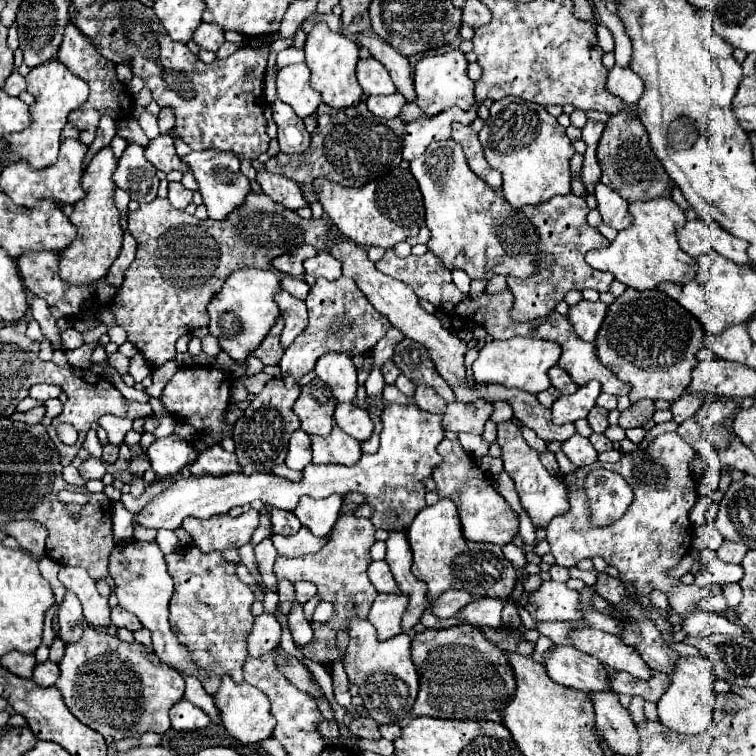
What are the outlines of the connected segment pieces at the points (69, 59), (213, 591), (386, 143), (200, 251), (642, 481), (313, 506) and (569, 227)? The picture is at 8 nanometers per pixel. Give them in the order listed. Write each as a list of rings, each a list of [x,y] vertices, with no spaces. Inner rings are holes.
[[[67,26],[65,30],[65,38],[61,42],[61,50],[59,50],[59,62],[63,62],[73,74],[77,74],[81,80],[85,80],[89,84],[89,98],[69,114],[69,122],[81,130],[79,140],[85,146],[91,146],[95,132],[97,132],[97,124],[101,120],[101,116],[111,116],[113,120],[121,120],[125,114],[131,114],[133,110],[133,96],[131,92],[127,92],[125,86],[121,86],[121,82],[115,76],[115,64],[109,62],[107,58],[103,58],[97,48],[93,46],[93,42],[89,42],[89,38],[75,26]]]
[[[183,546],[179,552],[165,556],[165,562],[167,562],[169,576],[175,580],[175,592],[173,592],[171,604],[169,604],[169,612],[171,612],[169,624],[171,624],[171,630],[175,632],[175,636],[181,640],[181,644],[187,648],[189,658],[205,672],[205,676],[201,678],[205,692],[213,696],[219,690],[219,682],[225,674],[231,676],[235,682],[243,682],[243,664],[247,658],[245,640],[253,626],[251,604],[253,604],[255,596],[253,596],[251,588],[237,578],[235,564],[227,562],[223,558],[223,554],[219,554],[219,552],[203,554],[201,550],[197,550],[197,546]]]
[[[361,102],[359,106],[351,106],[347,110],[333,110],[321,104],[317,112],[319,112],[319,132],[311,138],[311,146],[301,154],[279,152],[277,156],[269,158],[269,162],[265,164],[267,172],[275,172],[295,180],[303,192],[303,198],[309,204],[317,202],[311,184],[319,176],[331,182],[339,182],[343,186],[359,188],[399,166],[401,148],[403,148],[403,128],[405,128],[401,118],[383,120],[371,114],[365,102]]]
[[[251,192],[241,208],[237,208],[227,220],[197,220],[185,210],[177,210],[169,204],[167,198],[155,198],[149,204],[141,204],[139,210],[129,212],[129,232],[137,240],[137,258],[129,266],[125,274],[125,282],[117,290],[111,310],[119,326],[127,330],[129,342],[141,350],[143,358],[151,364],[151,368],[163,366],[169,360],[175,360],[175,342],[193,332],[195,328],[209,326],[207,304],[221,290],[225,278],[229,278],[235,270],[245,270],[257,266],[259,270],[271,268],[271,260],[293,250],[301,244],[311,244],[317,250],[325,250],[325,234],[329,232],[329,224],[321,220],[303,220],[297,212],[287,210],[285,206],[273,202],[267,194]]]
[[[667,432],[657,436],[645,452],[635,450],[633,454],[625,454],[617,464],[605,466],[597,460],[591,466],[577,468],[577,480],[569,488],[571,510],[563,516],[553,518],[547,526],[545,538],[557,564],[571,568],[583,558],[601,556],[609,566],[615,566],[619,570],[619,578],[623,582],[635,586],[635,592],[639,596],[649,596],[653,590],[659,590],[669,598],[669,606],[679,616],[697,610],[699,602],[711,597],[713,592],[695,584],[683,584],[679,578],[667,574],[667,570],[675,568],[691,548],[689,512],[697,502],[697,492],[689,472],[689,462],[693,460],[693,456],[695,450],[687,442],[683,442],[677,432]],[[593,468],[619,472],[635,490],[635,500],[629,510],[615,524],[605,528],[593,528],[587,520],[587,496],[583,490],[583,480]]]
[[[331,494],[323,500],[303,496],[299,500],[299,506],[295,508],[295,516],[315,536],[327,536],[339,518],[341,504],[343,504],[343,498],[337,494]]]
[[[567,194],[567,196],[555,196],[543,204],[537,206],[525,206],[521,208],[527,218],[535,224],[539,238],[541,238],[541,260],[539,260],[539,272],[533,278],[507,278],[509,290],[515,296],[515,304],[511,310],[513,320],[517,322],[529,322],[535,318],[547,316],[557,302],[563,300],[565,292],[569,290],[585,290],[593,288],[597,292],[607,292],[609,284],[613,282],[611,274],[603,274],[593,270],[585,262],[585,254],[595,248],[609,246],[609,240],[599,234],[597,228],[591,228],[587,224],[587,202],[585,198]]]

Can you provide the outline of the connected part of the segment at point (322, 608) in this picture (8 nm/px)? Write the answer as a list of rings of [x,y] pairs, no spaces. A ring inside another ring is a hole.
[[[319,602],[317,608],[315,608],[315,612],[313,612],[313,620],[315,620],[315,622],[327,622],[333,614],[335,614],[333,604],[329,604],[329,602]]]

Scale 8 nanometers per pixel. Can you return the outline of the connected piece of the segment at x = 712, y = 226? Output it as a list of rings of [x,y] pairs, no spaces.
[[[701,218],[687,220],[685,228],[677,232],[677,240],[681,250],[687,252],[691,258],[699,258],[713,250],[739,266],[749,266],[755,270],[755,264],[747,256],[747,242],[727,234],[715,222],[703,222]]]

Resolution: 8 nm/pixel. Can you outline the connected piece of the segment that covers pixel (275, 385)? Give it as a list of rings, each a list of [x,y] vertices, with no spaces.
[[[271,378],[263,392],[253,398],[249,408],[243,412],[243,416],[233,426],[233,440],[235,440],[235,454],[241,466],[253,466],[255,470],[261,468],[273,468],[277,464],[285,462],[287,444],[291,434],[299,428],[299,418],[293,412],[293,404],[301,394],[301,386],[293,386],[291,390],[285,388],[281,378]]]

